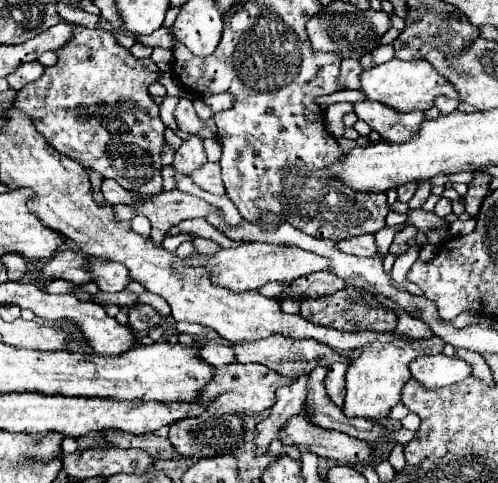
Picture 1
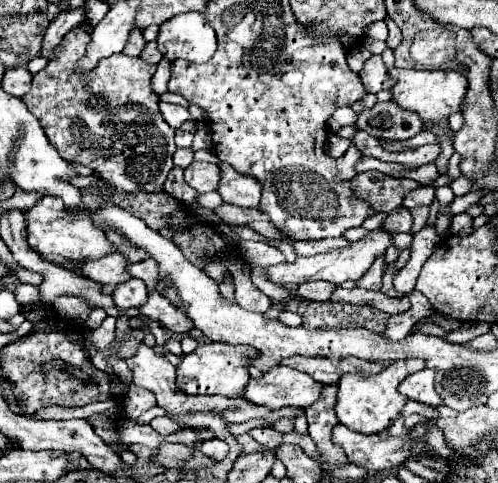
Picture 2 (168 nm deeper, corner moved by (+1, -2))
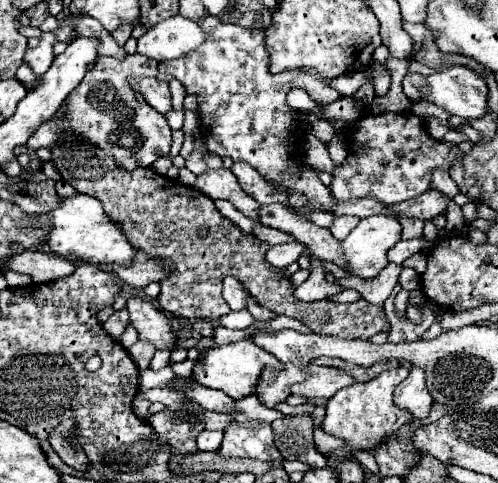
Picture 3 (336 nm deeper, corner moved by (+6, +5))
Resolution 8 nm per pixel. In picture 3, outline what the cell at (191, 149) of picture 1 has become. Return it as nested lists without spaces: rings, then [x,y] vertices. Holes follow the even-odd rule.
[[[220,168],[220,170],[204,172],[196,180],[196,188],[200,192],[204,192],[212,200],[228,200],[228,202],[232,202],[234,208],[238,208],[246,218],[256,220],[256,212],[260,210],[260,204],[256,204],[256,200],[252,200],[252,196],[248,196],[240,188],[236,176],[230,170]]]

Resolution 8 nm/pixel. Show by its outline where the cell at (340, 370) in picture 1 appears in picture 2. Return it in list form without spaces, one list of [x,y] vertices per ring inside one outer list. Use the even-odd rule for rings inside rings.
[[[323,385],[319,399],[305,409],[309,423],[309,437],[315,441],[321,455],[331,463],[347,463],[341,447],[331,443],[331,429],[339,423],[335,415],[337,385]]]

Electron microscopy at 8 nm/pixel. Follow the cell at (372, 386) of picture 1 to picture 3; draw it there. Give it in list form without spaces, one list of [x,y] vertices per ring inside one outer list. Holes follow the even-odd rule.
[[[400,366],[400,368],[392,368],[382,372],[378,378],[366,382],[366,384],[354,384],[348,388],[342,388],[340,392],[336,392],[328,404],[326,404],[326,416],[322,420],[322,430],[330,436],[336,436],[340,440],[344,440],[344,448],[332,450],[326,456],[332,458],[352,458],[358,450],[366,450],[372,452],[376,450],[380,444],[384,444],[386,440],[394,438],[398,434],[398,430],[406,424],[412,422],[412,416],[406,410],[400,410],[394,400],[394,388],[408,376],[408,368]]]

